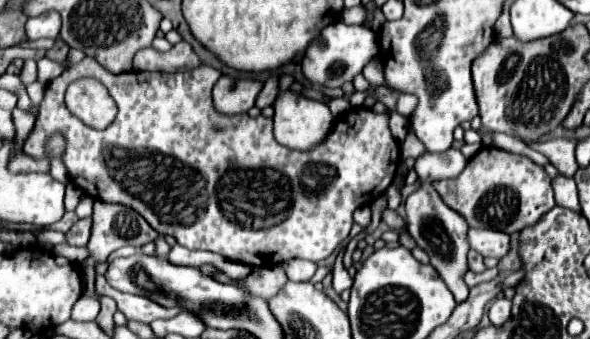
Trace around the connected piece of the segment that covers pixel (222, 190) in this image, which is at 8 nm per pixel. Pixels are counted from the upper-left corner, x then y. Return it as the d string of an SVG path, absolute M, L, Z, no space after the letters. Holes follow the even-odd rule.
M84 57L78 65L70 67L68 71L64 71L60 77L56 77L54 81L50 81L46 85L44 99L40 103L40 115L38 115L38 121L36 121L32 133L26 139L24 153L30 155L30 157L38 157L38 159L48 157L48 149L46 149L48 139L52 135L56 135L56 133L62 133L64 139L66 139L66 149L64 149L62 161L66 165L70 181L76 183L76 187L82 193L90 195L92 199L102 199L102 201L108 201L108 203L122 203L122 205L128 205L128 207L136 209L152 225L154 231L158 231L162 235L166 235L166 233L172 235L186 249L212 251L212 253L222 255L228 261L246 263L250 267L256 267L256 263L258 265L274 267L274 265L280 265L280 263L290 261L290 259L308 259L308 261L322 261L322 259L326 259L348 237L350 227L352 227L352 213L354 213L354 209L370 205L380 195L384 195L384 191L392 185L392 181L396 177L396 169L398 169L398 161L400 161L400 145L392 137L392 133L388 129L388 113L374 113L374 111L364 109L364 107L352 109L350 113L346 113L346 115L336 119L334 129L330 131L330 135L326 137L326 141L322 145L318 145L316 149L312 149L308 153L300 153L300 151L292 151L292 149L282 147L282 145L276 143L276 139L272 135L272 119L266 119L262 115L258 119L252 119L246 113L242 113L242 115L218 113L214 109L214 105L212 105L212 85L218 81L218 77L220 77L220 73L216 69L204 67L204 65L192 69L192 71L176 71L176 73L166 73L166 71L130 71L130 73L112 75L112 73L104 71L92 57ZM76 77L96 77L96 79L102 79L102 83L106 85L106 89L110 91L112 99L118 105L118 117L114 119L114 123L110 127L106 127L102 131L92 129L92 127L84 125L80 119L76 119L76 115L72 115L66 109L64 93L66 93L66 87L72 81L76 81Z

